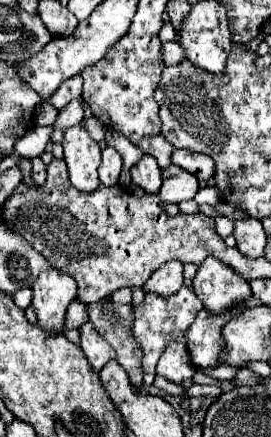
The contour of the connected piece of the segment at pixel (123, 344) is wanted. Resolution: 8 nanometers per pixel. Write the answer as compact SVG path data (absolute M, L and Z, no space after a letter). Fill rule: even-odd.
M99 300L93 304L87 304L91 324L99 332L103 340L109 342L109 346L117 354L117 362L123 366L123 370L129 374L131 386L139 390L143 386L143 368L141 358L143 350L139 342L133 338L133 306L119 306L111 304L109 300Z

